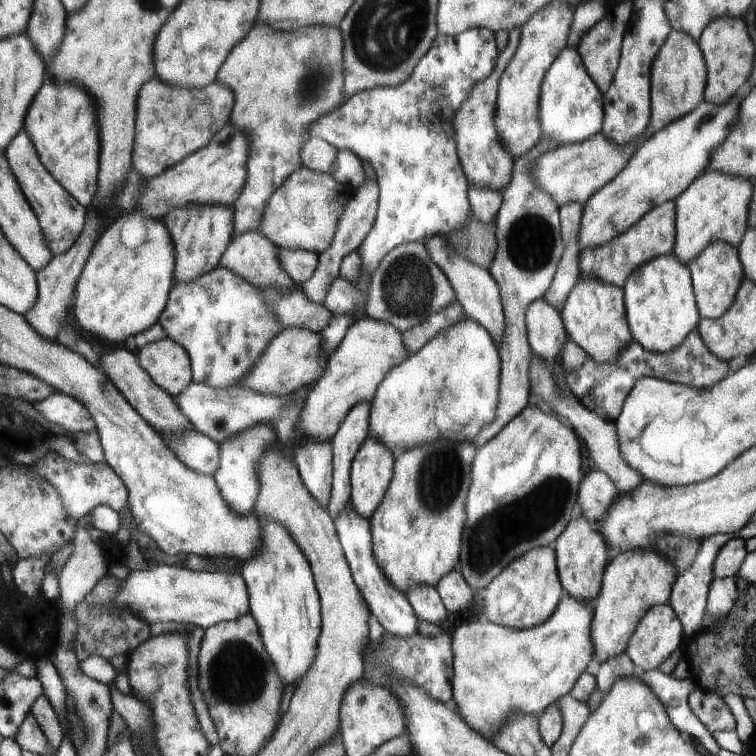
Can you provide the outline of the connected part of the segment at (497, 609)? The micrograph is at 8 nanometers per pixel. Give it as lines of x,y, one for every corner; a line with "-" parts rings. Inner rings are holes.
536,547
515,558
487,586
486,597
480,599
483,619
511,629
531,629
548,621
558,610
562,598
557,562
548,547

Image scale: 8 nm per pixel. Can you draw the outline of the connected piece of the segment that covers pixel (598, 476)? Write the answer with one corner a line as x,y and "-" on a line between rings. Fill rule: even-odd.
603,470
590,471
580,485
579,501
582,517
600,523
607,510
619,497
619,487

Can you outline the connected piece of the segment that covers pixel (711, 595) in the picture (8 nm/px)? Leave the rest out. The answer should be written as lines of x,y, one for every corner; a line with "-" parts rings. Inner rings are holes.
737,577
715,578
707,594
707,614
712,619
723,619
737,600

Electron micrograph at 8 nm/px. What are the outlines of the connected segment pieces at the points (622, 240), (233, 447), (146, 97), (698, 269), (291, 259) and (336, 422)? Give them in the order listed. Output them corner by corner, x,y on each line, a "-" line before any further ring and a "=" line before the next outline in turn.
675,201
665,202
653,208
632,229
628,229
607,245
582,251
579,256
579,276
582,279
596,279
622,289
636,268
654,261
655,258
672,254
672,249
675,248
675,216
=
256,425
239,432
237,435
229,436
226,441
220,444
219,469
213,477
217,485
220,486
221,494
224,494
224,498
237,513
241,515
254,513
253,508
259,491
257,460
266,449
276,446
277,443
277,435
268,425
=
152,77
139,93
134,168
144,179
158,176
203,149
231,120
235,94
218,81
203,89
173,87
=
722,241
711,243
699,258
695,259
688,266
688,270
691,271
691,281
694,283
695,298
702,318
717,319
728,313
736,293
741,288
741,283
744,282
746,276
746,271
743,269
742,259
739,257
737,248
=
278,248
278,250
282,268
297,285
307,281
314,274
318,266
318,254
312,251
301,251
300,249
291,251
=
368,316
354,321
346,336
331,352
324,378
306,392
299,425
300,438
330,441
355,406
371,403
388,372
410,356
402,332
394,325

